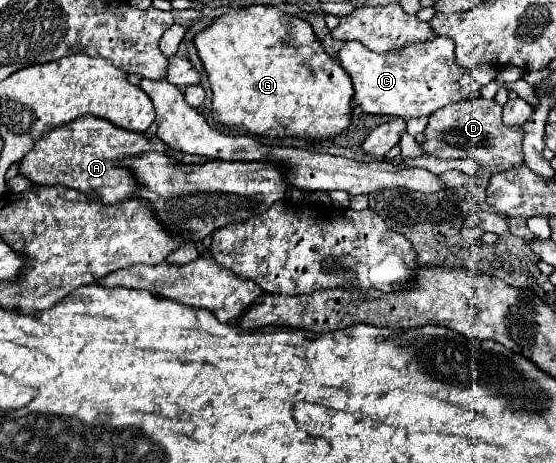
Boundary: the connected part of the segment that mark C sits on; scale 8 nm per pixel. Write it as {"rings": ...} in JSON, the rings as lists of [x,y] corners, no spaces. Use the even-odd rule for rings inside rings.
{"rings":[[[436,35],[428,41],[418,41],[386,53],[374,53],[358,41],[346,41],[336,59],[340,61],[340,67],[352,77],[352,105],[358,105],[364,113],[410,119],[432,115],[436,109],[452,101],[480,97],[480,85],[474,81],[474,77],[468,71],[456,67],[454,43],[450,37]]]}

